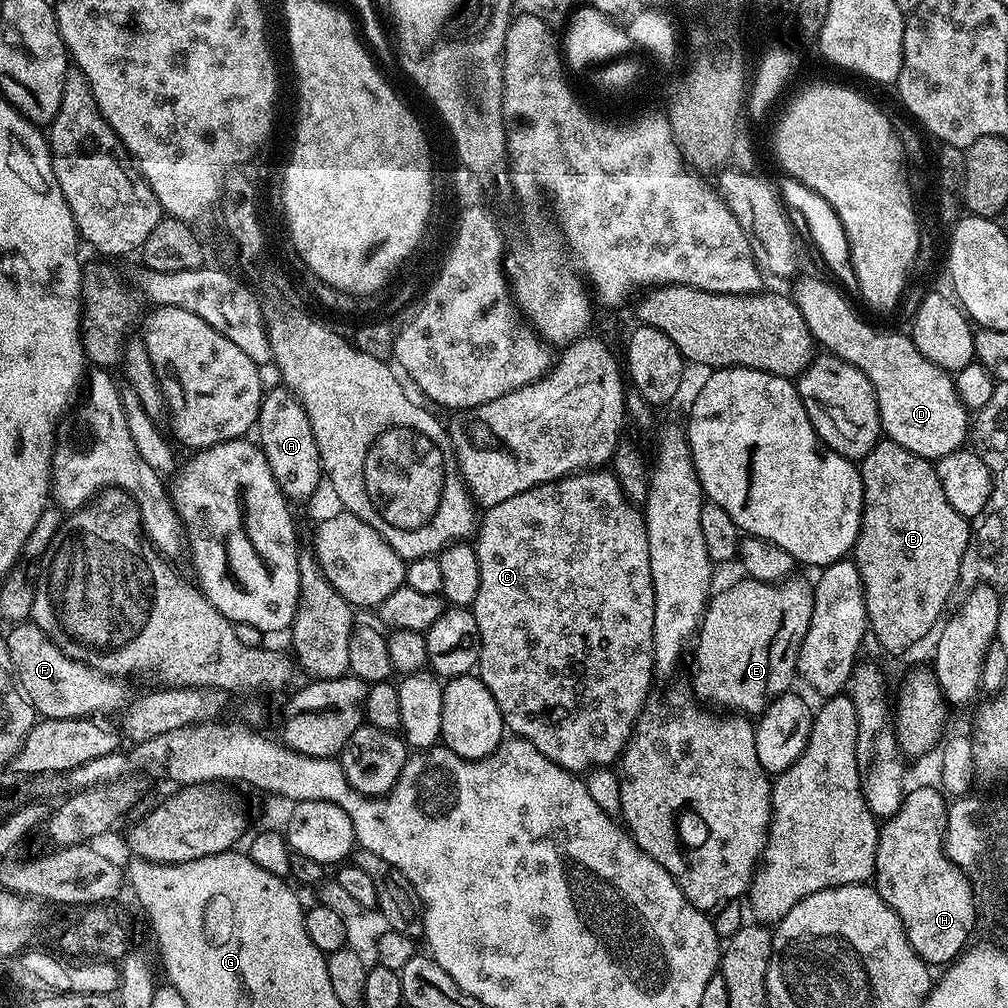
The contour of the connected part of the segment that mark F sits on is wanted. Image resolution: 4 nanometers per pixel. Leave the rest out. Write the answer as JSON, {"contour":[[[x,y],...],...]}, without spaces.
{"contour":[[[31,622],[14,624],[7,629],[6,646],[10,650],[10,662],[14,666],[16,683],[28,697],[32,707],[45,720],[54,718],[91,717],[92,712],[119,709],[125,703],[124,688],[119,679],[102,675],[67,656],[50,642],[39,626]]]}

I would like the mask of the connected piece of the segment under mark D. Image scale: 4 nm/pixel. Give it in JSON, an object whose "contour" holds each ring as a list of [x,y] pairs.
{"contour":[[[800,274],[791,284],[790,299],[798,306],[802,318],[806,318],[806,326],[817,345],[850,362],[850,366],[858,366],[870,378],[880,411],[880,426],[887,439],[933,462],[965,447],[970,412],[960,401],[955,379],[927,360],[914,346],[911,335],[883,332],[867,324],[848,305],[849,297],[835,283],[827,284],[820,276]]]}

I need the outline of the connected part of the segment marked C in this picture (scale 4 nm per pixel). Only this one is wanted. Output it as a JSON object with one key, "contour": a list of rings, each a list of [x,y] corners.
{"contour":[[[581,470],[562,480],[514,494],[514,498],[506,498],[506,502],[498,502],[498,506],[487,509],[479,517],[475,536],[480,585],[470,610],[480,631],[478,675],[490,694],[494,694],[494,702],[498,702],[505,729],[513,737],[529,740],[535,748],[542,750],[542,754],[546,754],[546,758],[550,758],[550,762],[562,766],[567,772],[584,774],[587,768],[615,765],[632,736],[641,709],[650,699],[648,691],[654,681],[654,582],[650,578],[650,542],[646,542],[643,511],[629,500],[611,471]]]}

